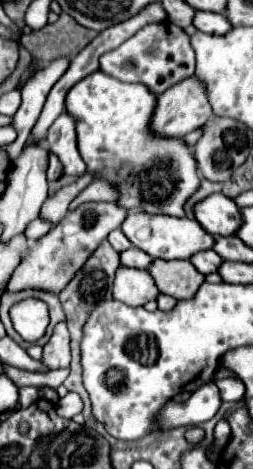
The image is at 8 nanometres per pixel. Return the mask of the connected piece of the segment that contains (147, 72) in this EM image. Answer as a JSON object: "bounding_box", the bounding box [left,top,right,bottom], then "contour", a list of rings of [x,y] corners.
{"bounding_box":[100,23,194,95],"contour":[[[150,23],[114,51],[104,53],[100,57],[100,71],[126,83],[144,83],[160,95],[182,77],[194,73],[194,49],[190,47],[190,37],[174,23]]]}

